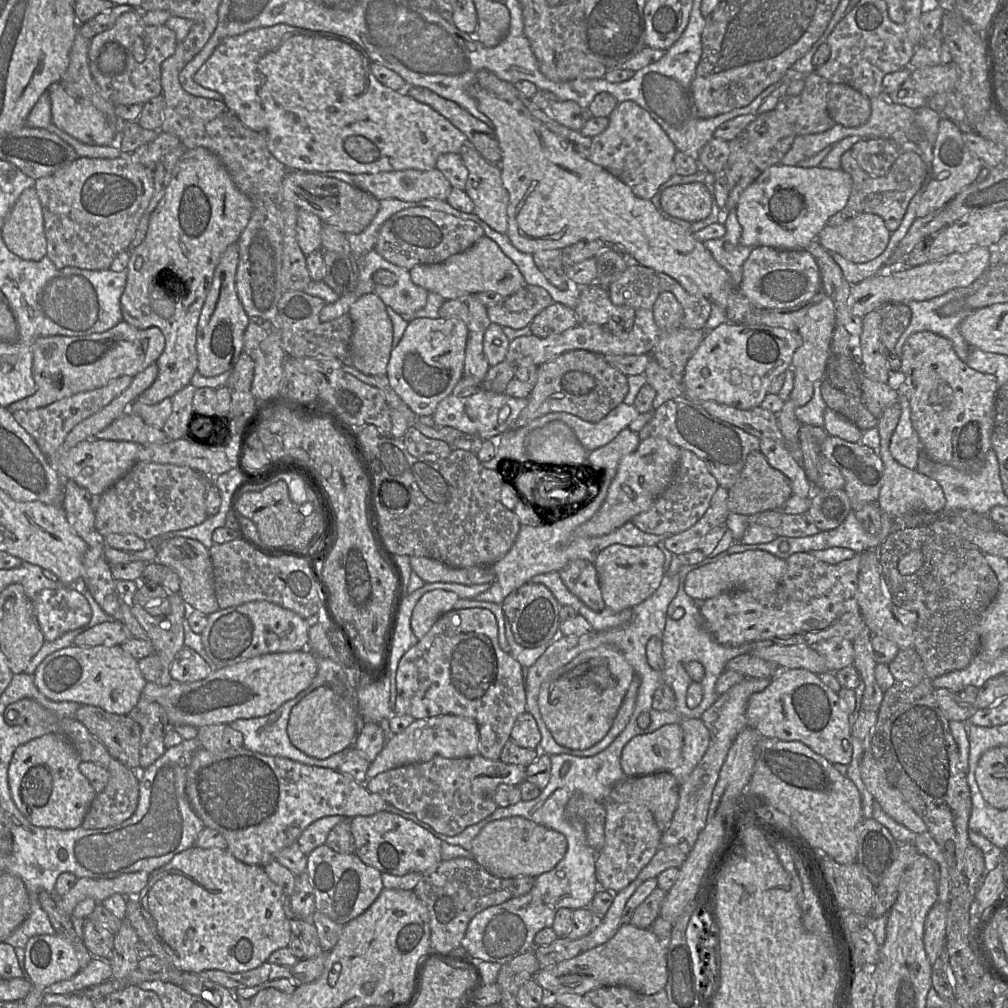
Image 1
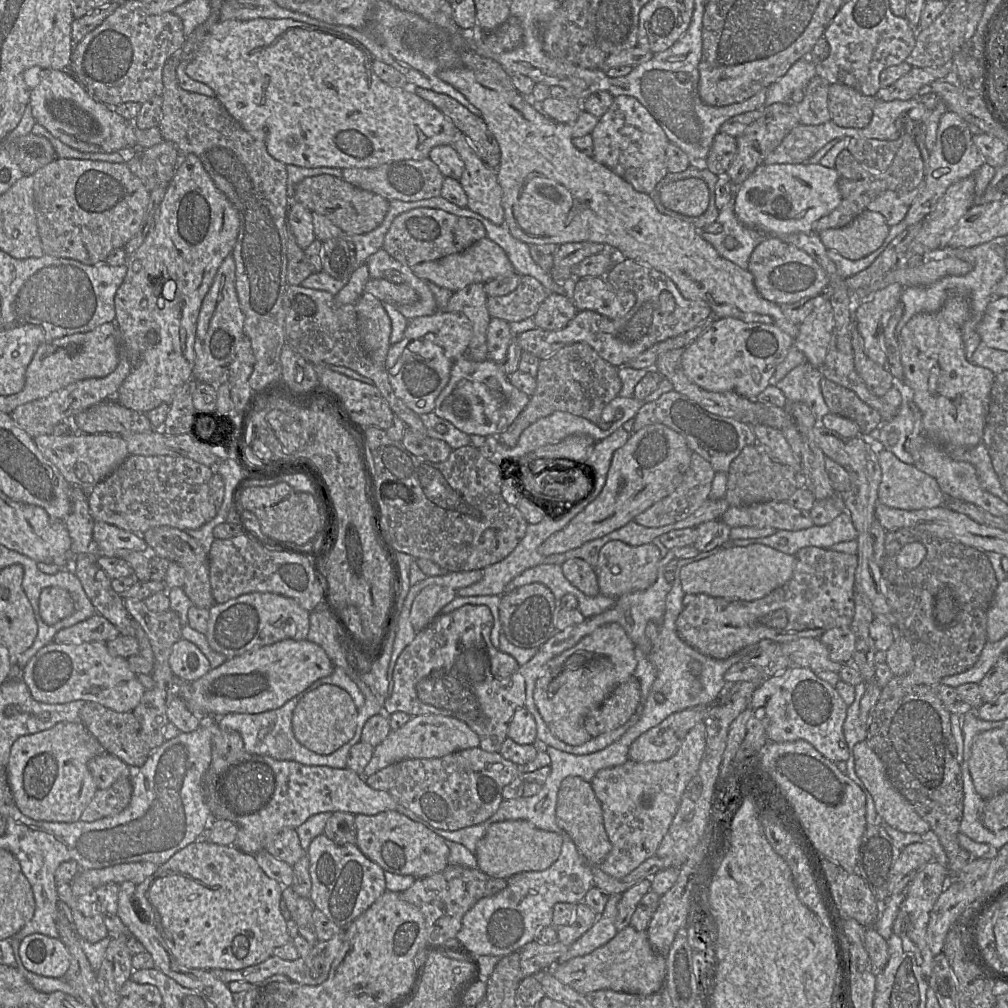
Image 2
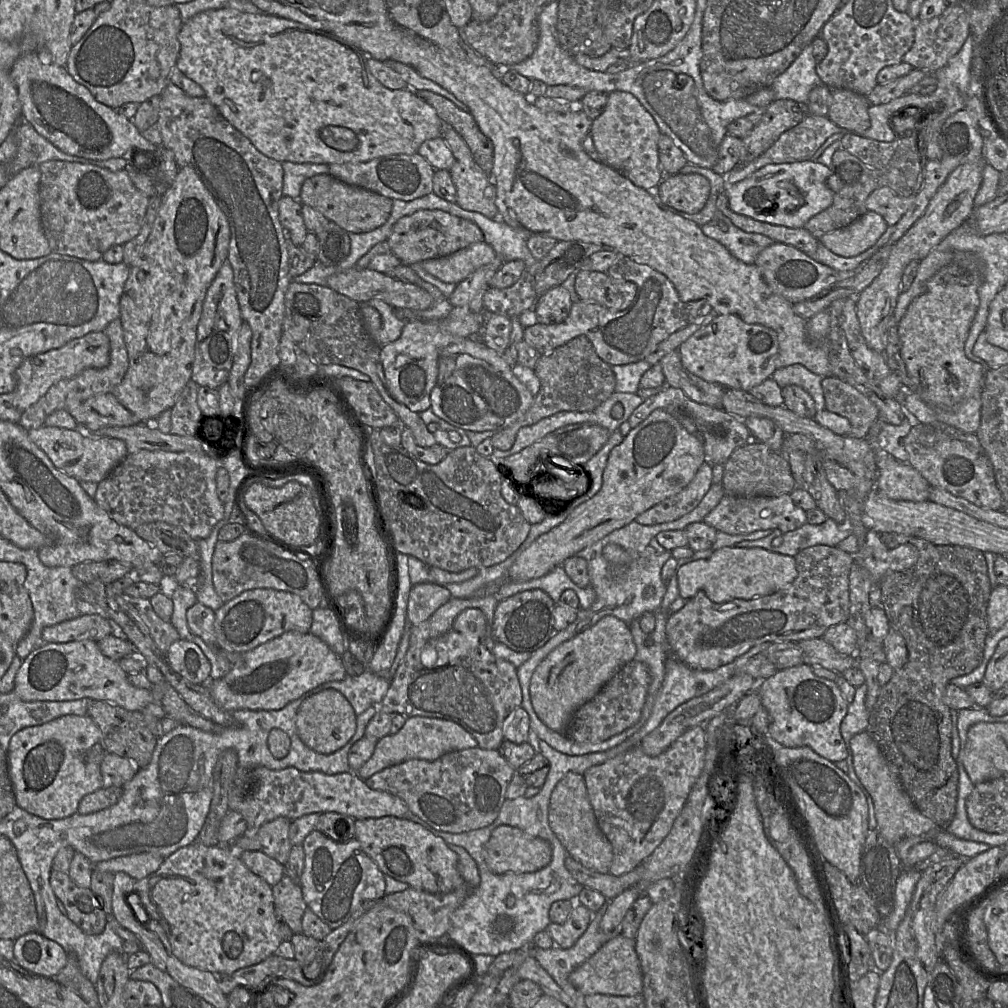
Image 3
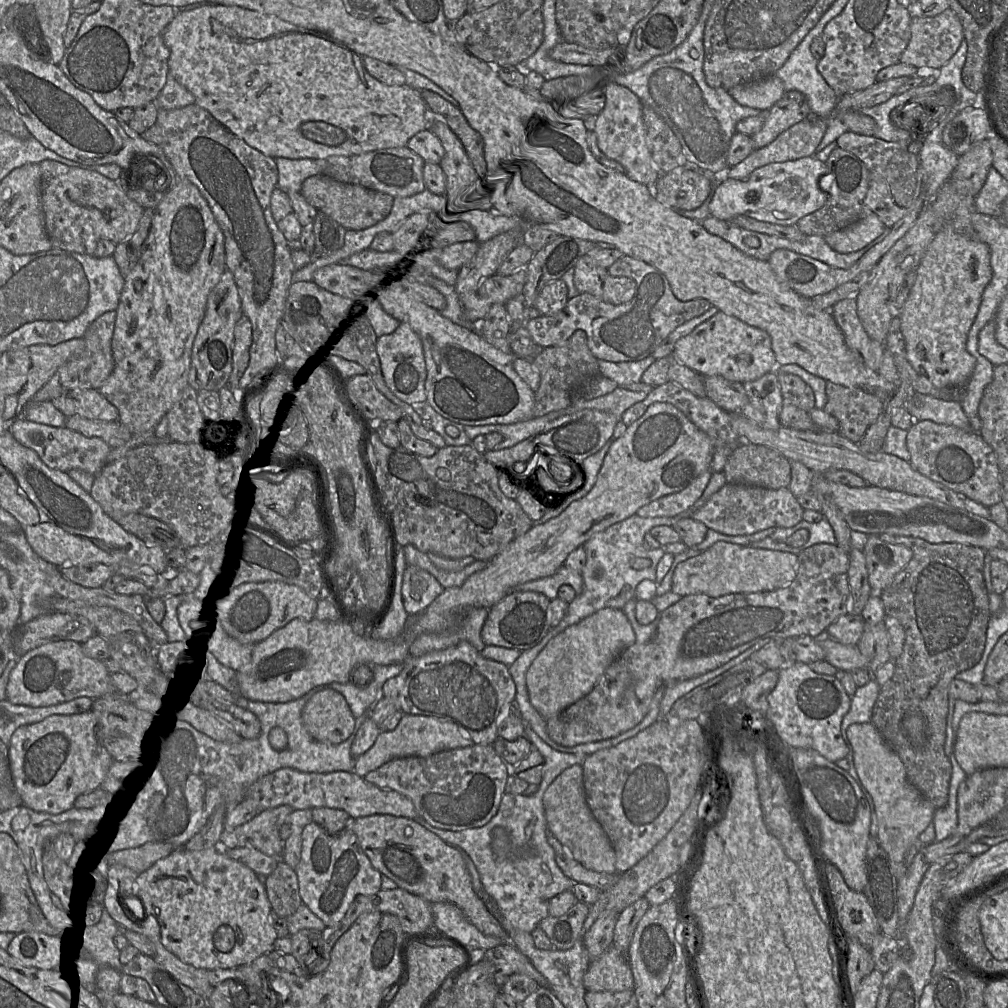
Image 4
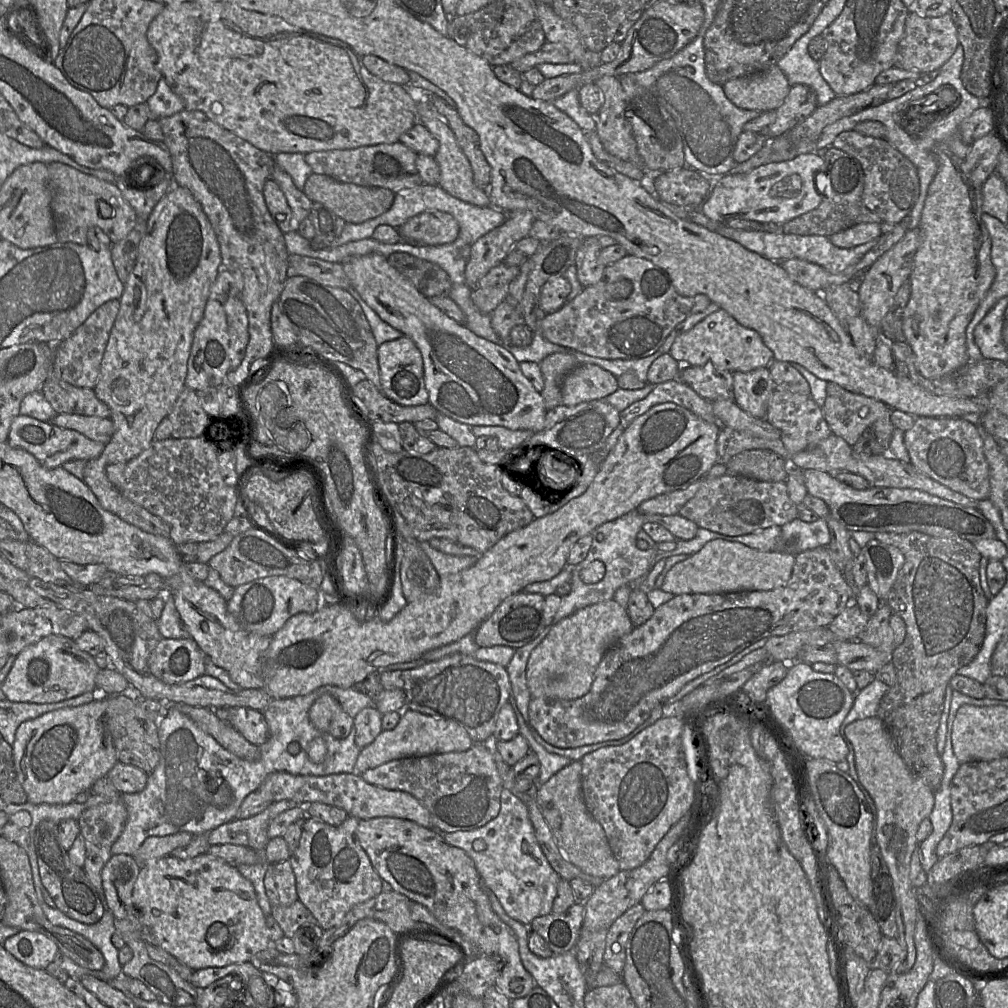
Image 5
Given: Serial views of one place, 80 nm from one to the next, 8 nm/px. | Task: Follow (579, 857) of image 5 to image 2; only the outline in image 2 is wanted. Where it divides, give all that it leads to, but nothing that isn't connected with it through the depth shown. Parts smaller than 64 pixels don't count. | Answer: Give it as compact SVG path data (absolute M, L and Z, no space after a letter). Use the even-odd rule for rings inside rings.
M570 776L562 781L557 795L556 821L592 866L599 866L606 859L611 843L604 829L601 805L589 782L577 776Z

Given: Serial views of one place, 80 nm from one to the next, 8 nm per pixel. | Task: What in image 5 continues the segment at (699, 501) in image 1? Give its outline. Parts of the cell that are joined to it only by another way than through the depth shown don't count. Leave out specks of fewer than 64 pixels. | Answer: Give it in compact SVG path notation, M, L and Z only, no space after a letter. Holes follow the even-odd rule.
M702 478L696 480L684 489L660 494L642 502L636 509L644 515L660 514L675 515L692 499L701 486Z

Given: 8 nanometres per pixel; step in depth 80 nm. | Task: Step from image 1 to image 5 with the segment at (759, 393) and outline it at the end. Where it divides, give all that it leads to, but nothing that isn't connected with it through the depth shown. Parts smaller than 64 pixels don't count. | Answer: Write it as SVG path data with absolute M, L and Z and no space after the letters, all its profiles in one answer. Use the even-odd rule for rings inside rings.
M721 308L708 315L689 331L679 334L669 353L681 365L703 366L711 362L717 368L731 373L768 368L774 360L772 351L765 346L756 331L742 326Z

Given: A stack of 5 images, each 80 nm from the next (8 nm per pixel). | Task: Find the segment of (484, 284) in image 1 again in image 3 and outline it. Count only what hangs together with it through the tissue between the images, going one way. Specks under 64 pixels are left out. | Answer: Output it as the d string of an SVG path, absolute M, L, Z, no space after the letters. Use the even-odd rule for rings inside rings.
M485 241L474 243L452 254L421 261L421 267L446 283L458 284L477 269L496 258L495 250Z

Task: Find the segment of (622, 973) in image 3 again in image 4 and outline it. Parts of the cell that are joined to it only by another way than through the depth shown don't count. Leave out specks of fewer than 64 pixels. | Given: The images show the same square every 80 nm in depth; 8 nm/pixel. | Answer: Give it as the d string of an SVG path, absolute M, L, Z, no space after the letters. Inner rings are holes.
M611 944L601 956L590 962L583 984L586 992L633 990L634 980L627 954L620 953Z

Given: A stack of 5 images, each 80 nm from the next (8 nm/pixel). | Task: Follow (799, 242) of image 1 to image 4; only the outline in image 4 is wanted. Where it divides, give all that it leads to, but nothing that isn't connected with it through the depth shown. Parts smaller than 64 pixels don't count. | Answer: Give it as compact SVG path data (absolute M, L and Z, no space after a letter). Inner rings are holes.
M810 156L767 164L754 170L746 179L727 178L714 191L709 204L710 216L724 221L736 216L747 216L775 225L795 225L800 218L826 203L828 193L819 185L824 175L830 175L829 168L815 156Z

